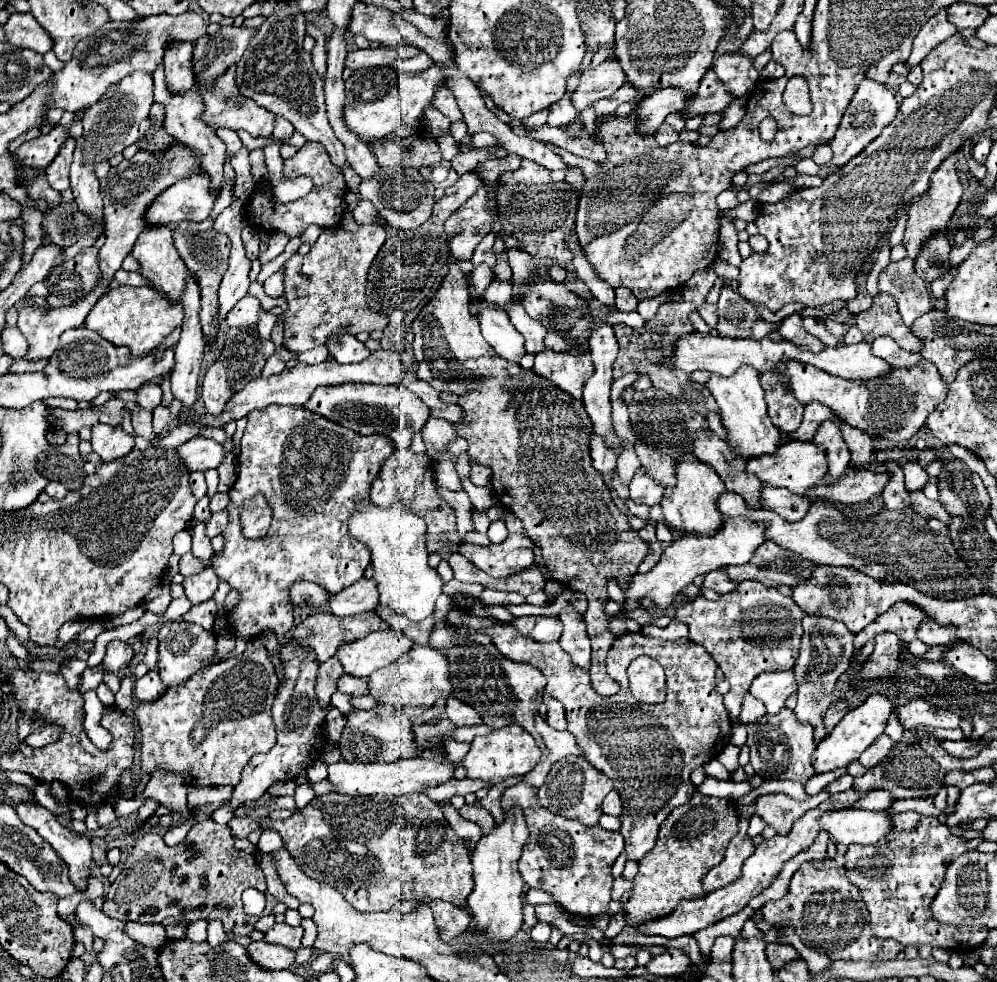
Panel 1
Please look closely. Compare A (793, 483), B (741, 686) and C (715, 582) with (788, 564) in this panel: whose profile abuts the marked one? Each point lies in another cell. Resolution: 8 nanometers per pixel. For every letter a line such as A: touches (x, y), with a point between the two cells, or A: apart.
A: apart
B: touches (753, 580)
C: touches (729, 576)

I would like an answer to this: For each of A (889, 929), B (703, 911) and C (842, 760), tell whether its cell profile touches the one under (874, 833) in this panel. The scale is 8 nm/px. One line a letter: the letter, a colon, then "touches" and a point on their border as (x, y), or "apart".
A: touches (879, 840)
B: touches (831, 810)
C: apart

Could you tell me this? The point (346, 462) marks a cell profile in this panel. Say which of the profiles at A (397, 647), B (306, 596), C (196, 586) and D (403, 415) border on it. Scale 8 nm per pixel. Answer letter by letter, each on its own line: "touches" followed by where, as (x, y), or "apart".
A: apart
B: touches (310, 582)
C: touches (214, 573)
D: touches (349, 428)

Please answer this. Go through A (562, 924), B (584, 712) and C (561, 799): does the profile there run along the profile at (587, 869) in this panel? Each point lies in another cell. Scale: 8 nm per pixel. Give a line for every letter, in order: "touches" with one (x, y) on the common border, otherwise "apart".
A: touches (561, 907)
B: touches (623, 839)
C: touches (560, 814)

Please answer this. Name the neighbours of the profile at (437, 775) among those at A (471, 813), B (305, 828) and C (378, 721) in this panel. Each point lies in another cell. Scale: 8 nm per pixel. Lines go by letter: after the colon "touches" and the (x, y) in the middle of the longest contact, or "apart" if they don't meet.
A: apart
B: touches (377, 795)
C: touches (379, 762)

